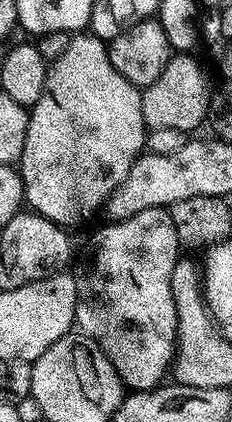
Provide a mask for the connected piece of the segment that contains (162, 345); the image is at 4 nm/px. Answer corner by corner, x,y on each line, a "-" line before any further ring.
163,207
142,209
142,213
134,213
134,217
117,219
109,224
93,237
92,256
84,272
76,275
75,326
100,346
125,388
151,391
165,382
164,374
167,371
169,374
178,351
176,305
170,289
170,277
182,254
182,246
174,221

